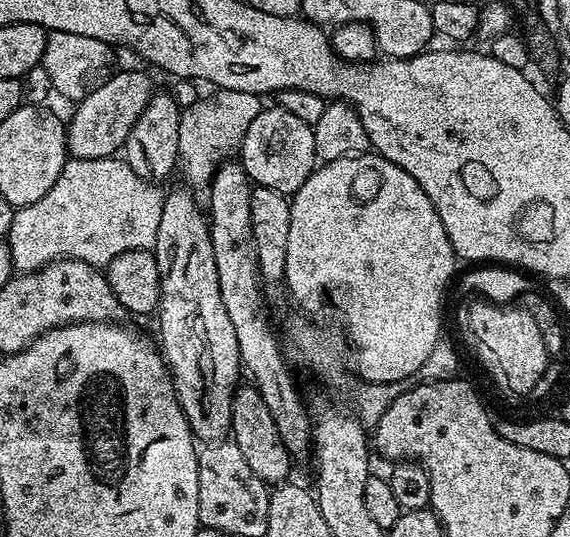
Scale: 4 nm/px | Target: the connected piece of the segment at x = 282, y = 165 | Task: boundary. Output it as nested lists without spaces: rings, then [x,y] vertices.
[[[277,104],[263,108],[249,124],[241,143],[241,165],[255,186],[273,188],[277,192],[293,196],[305,184],[317,165],[313,128],[305,120],[297,120],[293,112],[285,112]]]

